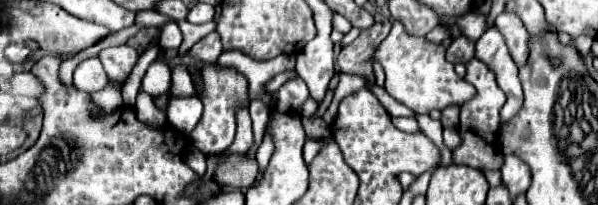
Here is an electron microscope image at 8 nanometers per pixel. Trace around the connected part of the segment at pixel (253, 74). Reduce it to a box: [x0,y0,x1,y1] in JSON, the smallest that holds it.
[219,50,295,104]

